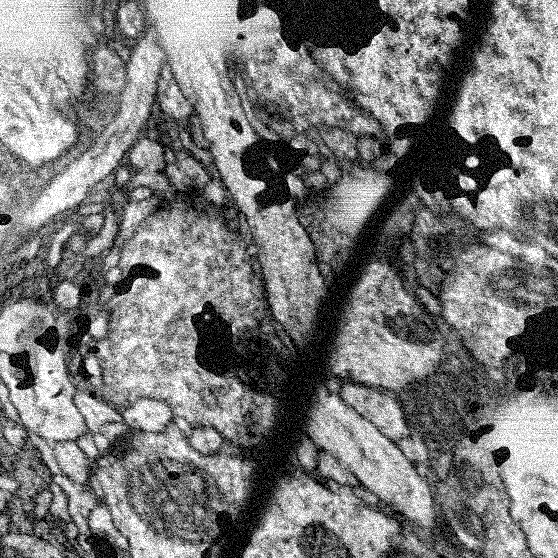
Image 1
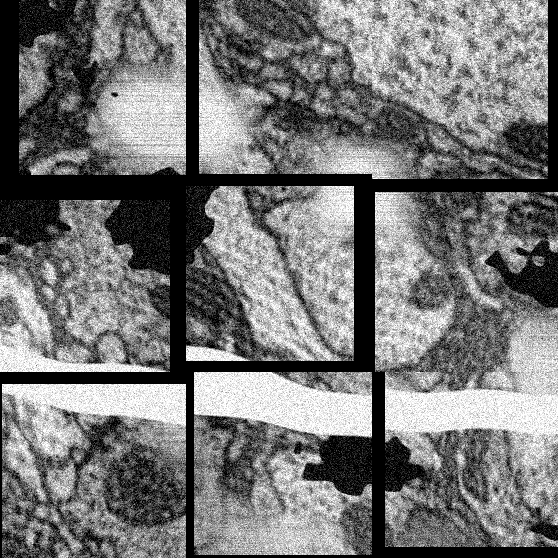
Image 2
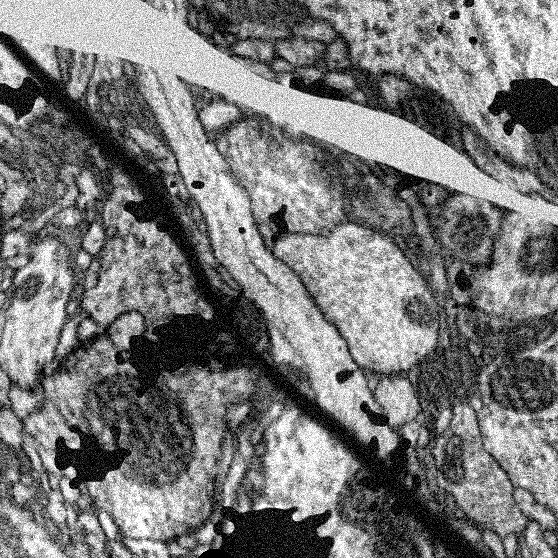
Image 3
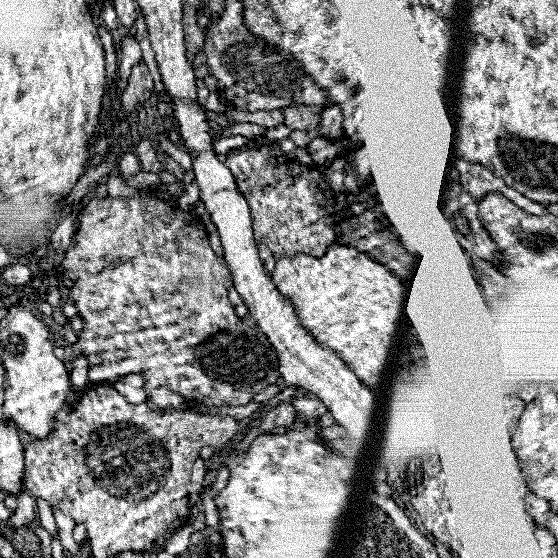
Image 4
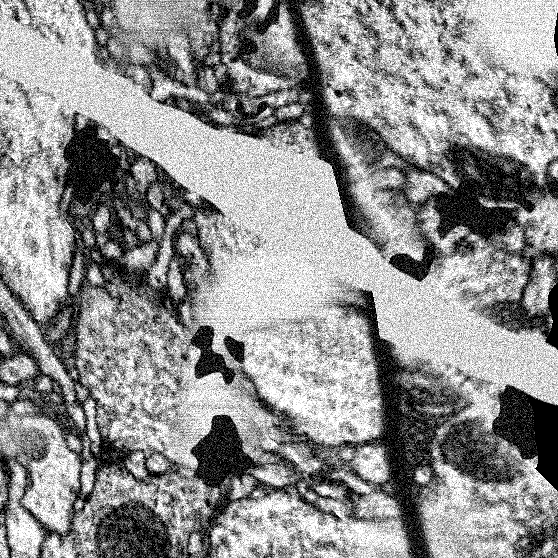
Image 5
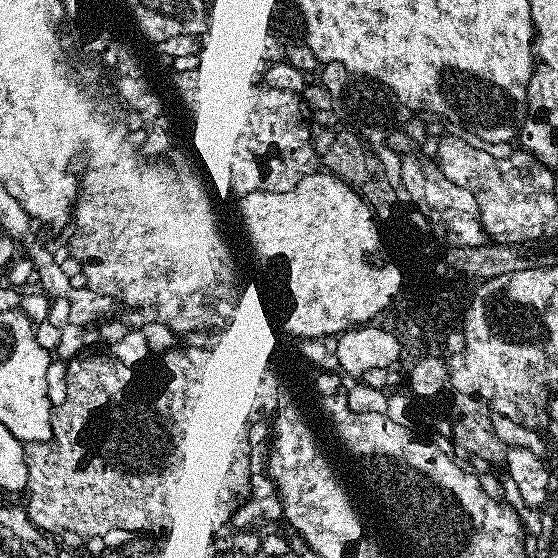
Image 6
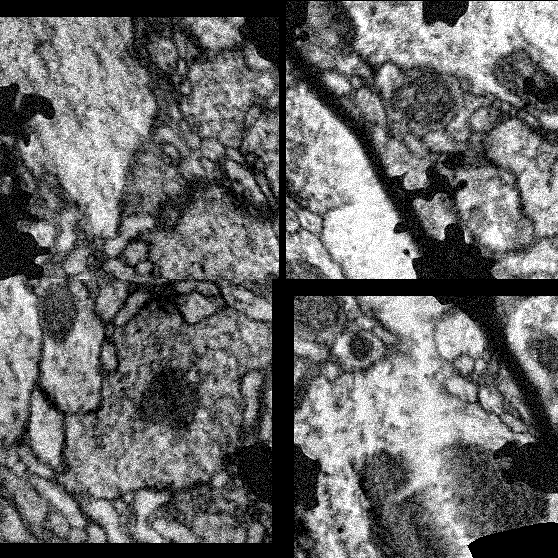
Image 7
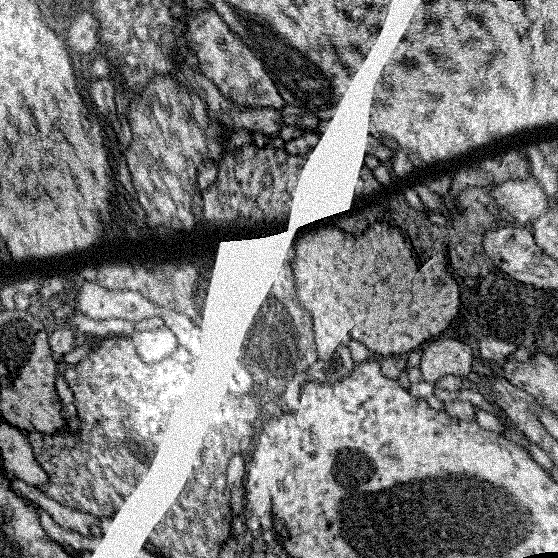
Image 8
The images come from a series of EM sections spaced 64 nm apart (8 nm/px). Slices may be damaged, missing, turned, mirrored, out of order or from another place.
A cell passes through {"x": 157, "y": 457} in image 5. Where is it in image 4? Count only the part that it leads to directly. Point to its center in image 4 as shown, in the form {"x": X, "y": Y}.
{"x": 166, "y": 398}

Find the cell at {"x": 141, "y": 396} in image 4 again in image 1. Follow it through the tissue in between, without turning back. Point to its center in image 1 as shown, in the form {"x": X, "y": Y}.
{"x": 149, "y": 416}

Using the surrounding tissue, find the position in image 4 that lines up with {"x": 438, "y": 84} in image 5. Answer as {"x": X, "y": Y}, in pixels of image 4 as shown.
{"x": 484, "y": 64}

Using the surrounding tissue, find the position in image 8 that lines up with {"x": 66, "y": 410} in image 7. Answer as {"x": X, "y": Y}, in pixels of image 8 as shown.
{"x": 26, "y": 423}

